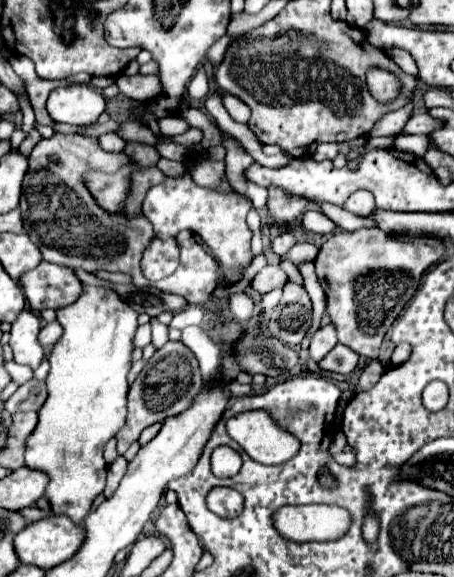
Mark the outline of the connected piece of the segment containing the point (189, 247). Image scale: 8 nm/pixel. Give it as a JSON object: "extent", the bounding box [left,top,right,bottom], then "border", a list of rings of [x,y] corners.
{"extent":[156,231,220,303],"border":[[[190,231],[178,233],[176,243],[180,247],[180,265],[168,279],[158,281],[156,289],[180,293],[188,303],[209,300],[220,279],[220,265],[200,247]]]}

